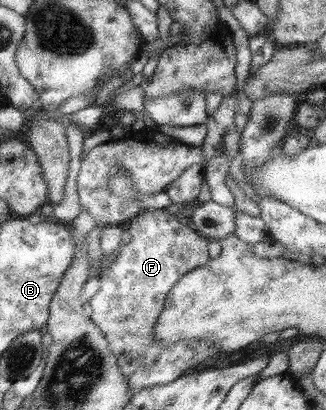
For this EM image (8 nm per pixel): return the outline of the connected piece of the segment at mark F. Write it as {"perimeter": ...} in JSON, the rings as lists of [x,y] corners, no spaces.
{"perimeter":[[[165,209],[141,210],[123,228],[124,241],[114,256],[100,266],[98,291],[85,305],[88,319],[103,333],[108,350],[116,355],[118,369],[134,394],[144,388],[167,384],[198,368],[214,367],[214,363],[226,355],[216,353],[216,349],[202,341],[178,341],[166,347],[152,341],[156,318],[170,289],[180,277],[210,259],[206,238],[179,223],[176,216]]]}

